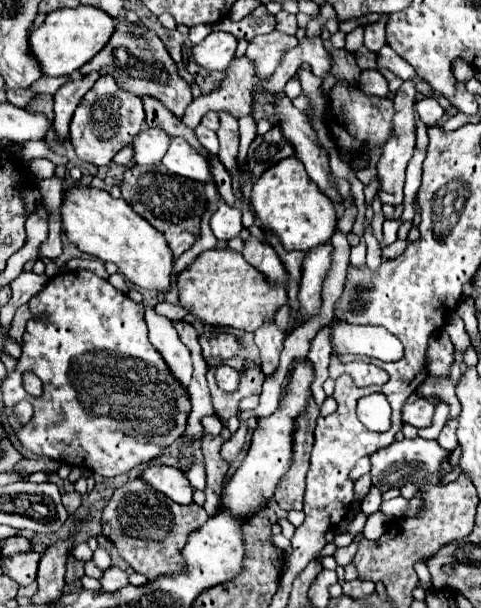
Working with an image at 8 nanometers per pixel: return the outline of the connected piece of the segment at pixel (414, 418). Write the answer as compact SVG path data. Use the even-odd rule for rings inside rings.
M418 398L412 404L406 404L402 410L402 422L404 424L412 424L416 428L426 428L432 420L434 414L434 404L430 404L424 398Z

